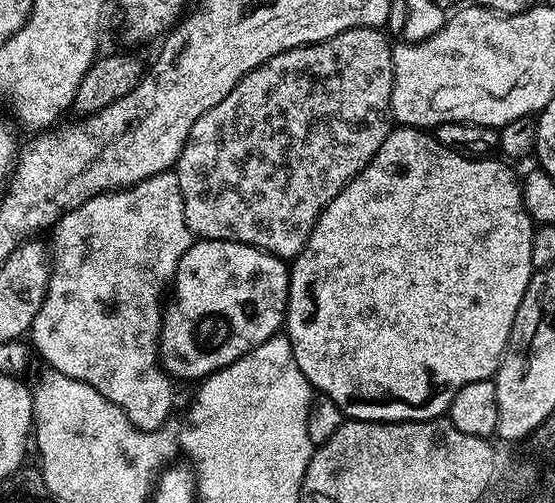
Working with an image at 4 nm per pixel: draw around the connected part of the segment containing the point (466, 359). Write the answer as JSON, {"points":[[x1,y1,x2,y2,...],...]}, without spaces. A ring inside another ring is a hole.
{"points":[[395,128,365,169,319,213,309,240,289,266,285,333,291,339,297,368,305,372,311,387,336,402,348,419,356,422,424,422,441,418,450,411,453,396,457,396,465,384,494,379,517,308,525,296,525,288,529,288,533,273,535,226,523,203,520,175,515,175,506,165,510,166,495,156,468,156,453,152,435,139,434,133,423,128]]}

